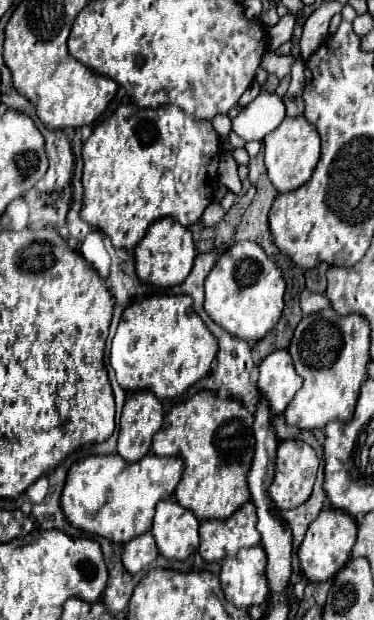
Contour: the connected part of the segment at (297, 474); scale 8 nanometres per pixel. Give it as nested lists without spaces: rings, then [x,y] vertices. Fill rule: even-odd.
[[[280,441],[274,481],[268,487],[268,497],[274,501],[276,509],[296,509],[302,505],[316,481],[318,459],[314,449],[304,441]]]

